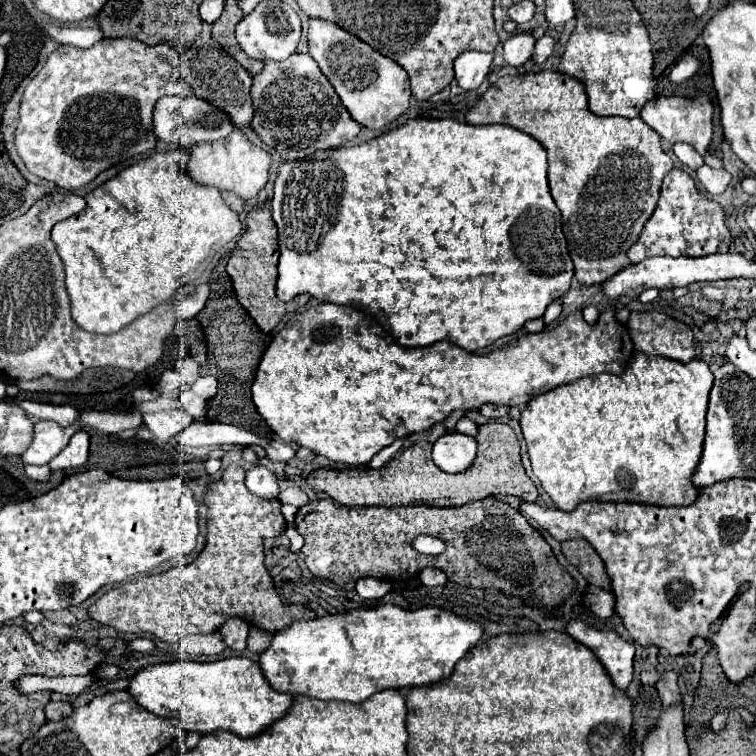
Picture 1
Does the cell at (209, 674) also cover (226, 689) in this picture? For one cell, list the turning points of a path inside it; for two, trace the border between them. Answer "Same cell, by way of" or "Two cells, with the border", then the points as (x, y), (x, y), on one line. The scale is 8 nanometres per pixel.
Same cell, by way of (224, 682)

